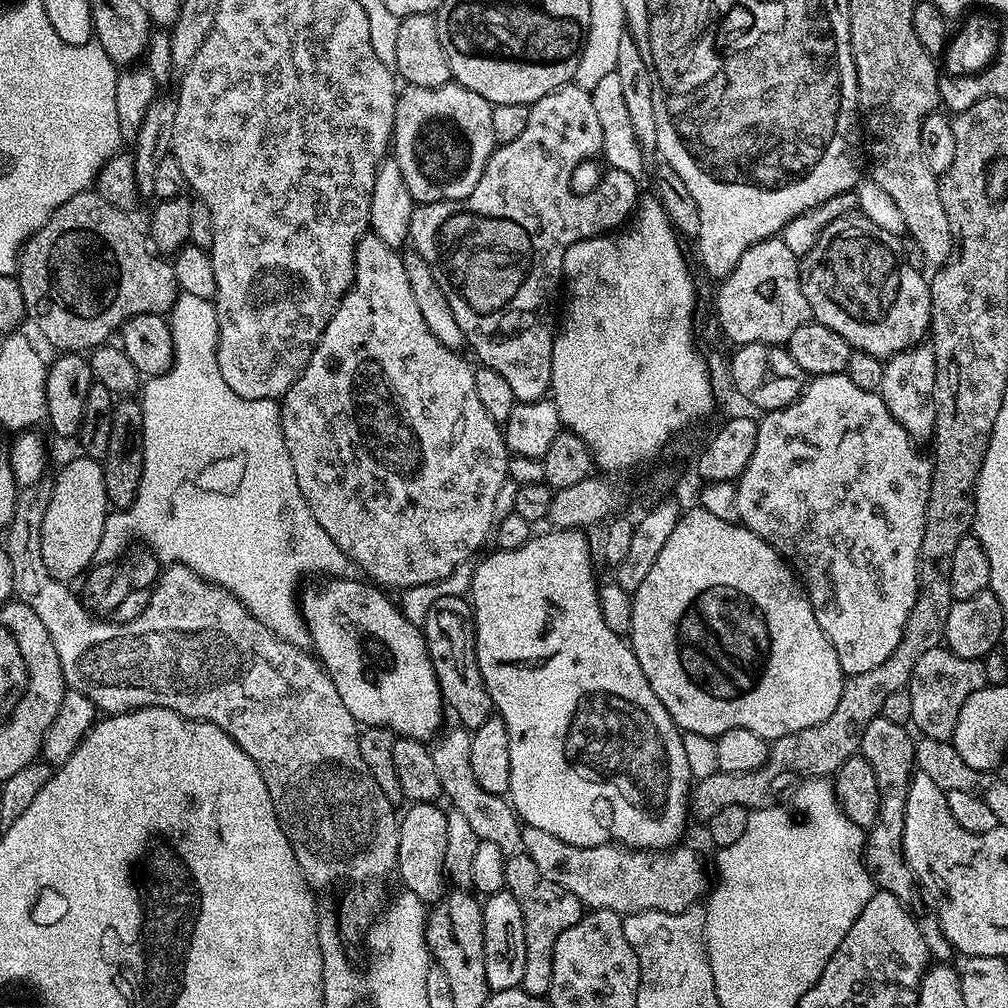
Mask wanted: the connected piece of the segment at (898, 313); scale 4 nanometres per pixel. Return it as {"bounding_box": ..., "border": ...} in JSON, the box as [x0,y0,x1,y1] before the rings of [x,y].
{"bounding_box":[799,214,932,358],"border":[[[849,214],[830,222],[830,226],[826,226],[826,230],[822,230],[822,234],[818,234],[814,246],[802,257],[799,265],[802,294],[806,294],[806,302],[812,311],[812,320],[822,326],[830,326],[830,330],[834,330],[834,334],[842,334],[842,338],[846,338],[846,342],[851,344],[855,351],[887,358],[914,347],[929,335],[932,322],[932,290],[926,276],[924,280],[925,273],[919,268],[911,268],[901,253],[898,237],[890,234],[890,230],[881,230],[879,226],[874,226],[874,222],[870,222],[870,218],[859,214]]]}

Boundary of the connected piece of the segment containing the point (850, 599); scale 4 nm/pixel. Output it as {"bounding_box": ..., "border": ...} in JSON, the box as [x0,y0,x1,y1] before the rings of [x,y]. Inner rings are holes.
{"bounding_box":[735,372,932,677],"border":[[[842,372],[811,377],[797,400],[772,412],[764,412],[761,417],[758,420],[758,442],[754,442],[754,454],[750,454],[746,470],[739,480],[735,481],[736,520],[754,534],[761,536],[775,552],[784,557],[796,573],[812,604],[814,618],[818,618],[818,626],[822,626],[822,634],[826,634],[830,646],[834,646],[834,654],[838,654],[838,666],[843,670],[845,677],[866,674],[866,670],[882,666],[882,662],[886,662],[886,658],[894,654],[894,646],[898,646],[902,638],[906,618],[910,618],[910,610],[914,610],[918,592],[918,558],[926,526],[926,510],[932,481],[931,459],[916,449],[919,447],[912,437],[906,434],[906,430],[902,430],[900,423],[886,410],[886,402],[882,402],[879,391],[867,392],[862,390],[862,386],[854,386],[854,382],[850,382],[850,378]]]}

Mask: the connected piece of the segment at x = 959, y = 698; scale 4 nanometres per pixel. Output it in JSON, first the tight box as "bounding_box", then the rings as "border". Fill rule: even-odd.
{"bounding_box":[906,646,986,741],"border":[[[944,646],[928,650],[915,663],[906,689],[911,698],[913,727],[915,725],[923,737],[949,741],[956,729],[958,714],[966,698],[986,685],[983,661],[961,658]]]}

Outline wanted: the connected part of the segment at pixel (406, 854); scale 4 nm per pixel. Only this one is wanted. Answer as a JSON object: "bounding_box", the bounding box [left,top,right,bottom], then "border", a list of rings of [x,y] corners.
{"bounding_box":[396,803,448,906],"border":[[[409,803],[408,809],[402,812],[398,823],[400,826],[400,841],[396,855],[396,872],[403,887],[414,894],[425,906],[437,904],[446,891],[444,863],[446,862],[446,822],[448,812],[440,809],[439,803],[414,804]]]}

